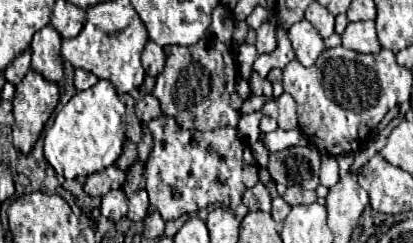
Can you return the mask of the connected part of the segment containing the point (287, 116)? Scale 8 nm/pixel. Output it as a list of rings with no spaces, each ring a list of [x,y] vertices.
[[[281,94],[277,98],[277,106],[279,106],[279,116],[277,116],[277,124],[281,130],[293,130],[297,128],[297,114],[295,114],[295,100],[291,98],[291,94]]]

